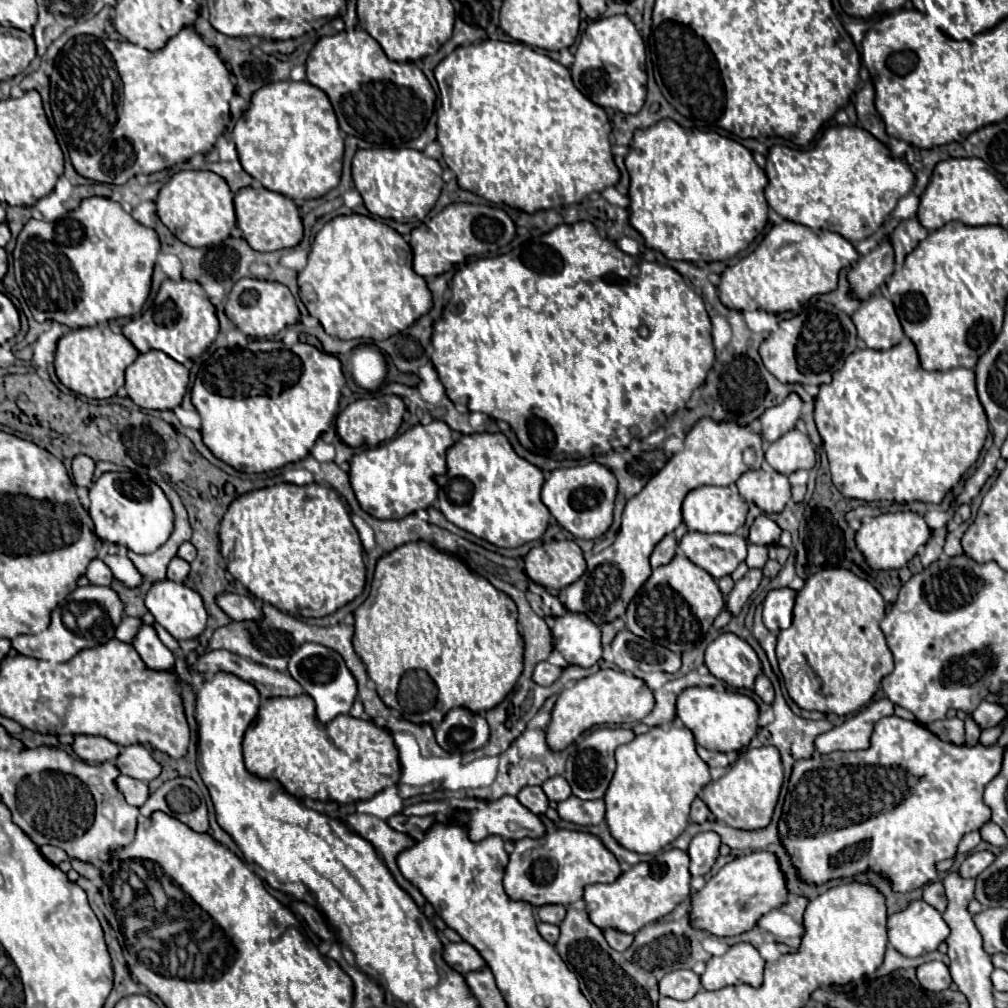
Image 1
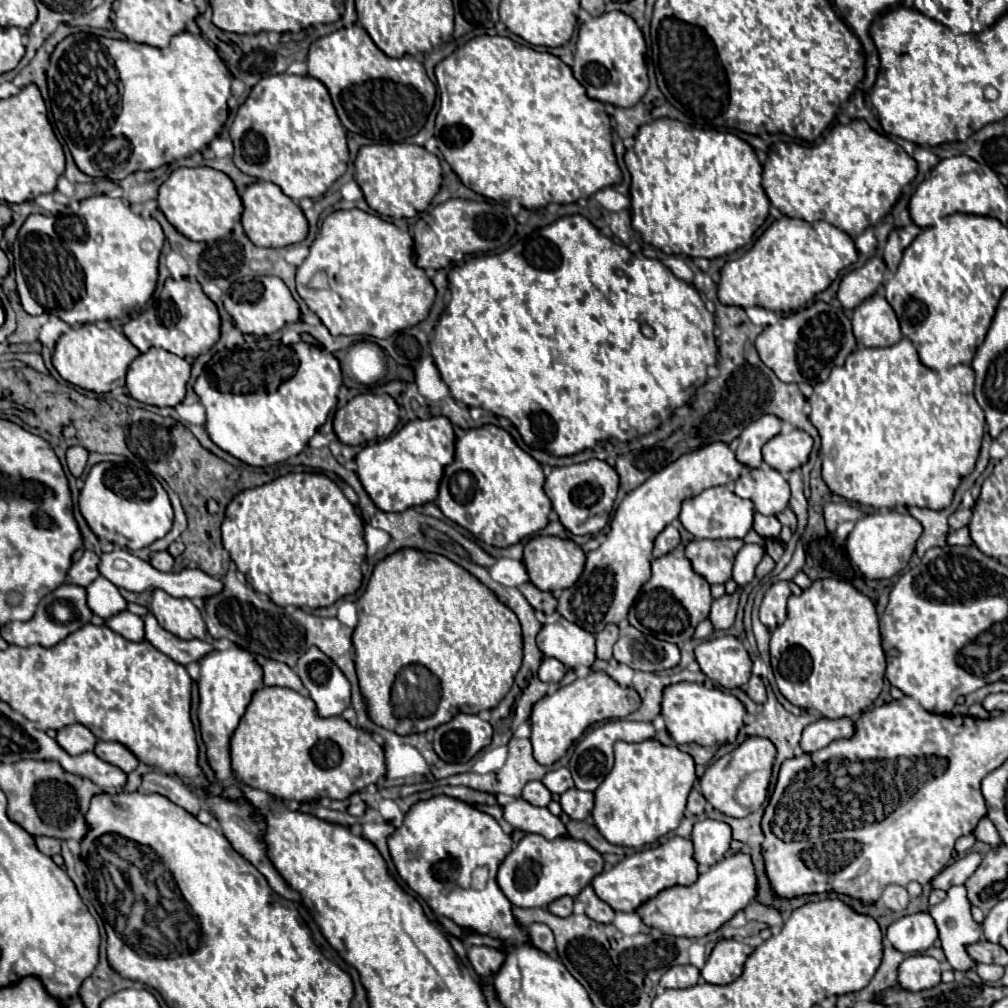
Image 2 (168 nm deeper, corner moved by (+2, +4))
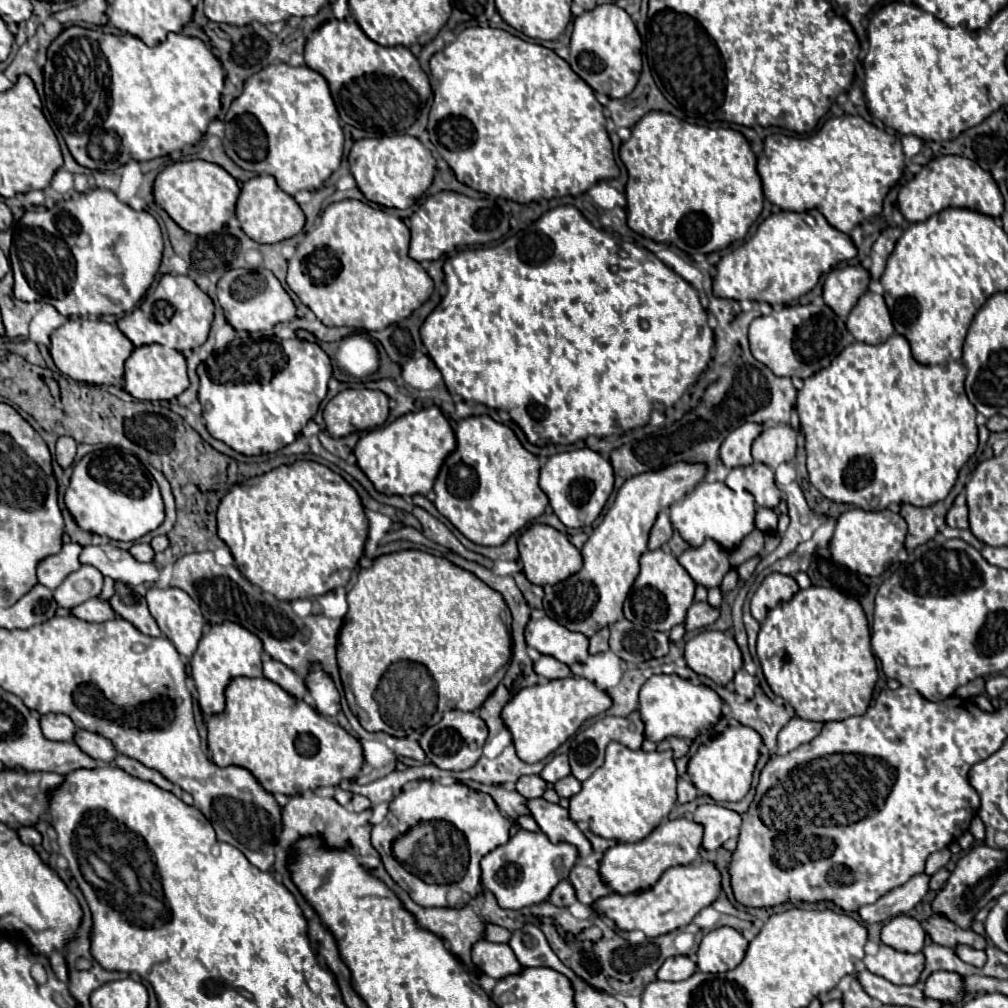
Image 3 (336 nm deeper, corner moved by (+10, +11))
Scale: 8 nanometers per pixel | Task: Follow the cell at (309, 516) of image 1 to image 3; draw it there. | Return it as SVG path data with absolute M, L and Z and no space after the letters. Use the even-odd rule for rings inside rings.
M310 460L278 466L262 476L232 486L220 500L216 520L218 536L230 548L242 576L278 600L322 596L338 586L346 586L364 552L368 534L364 508L356 490L340 474Z

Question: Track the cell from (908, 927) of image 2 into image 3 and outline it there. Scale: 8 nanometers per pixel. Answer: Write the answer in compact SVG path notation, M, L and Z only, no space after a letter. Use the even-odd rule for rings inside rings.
M906 914L894 916L882 928L882 944L904 952L920 952L924 948L924 936L926 932L920 920Z

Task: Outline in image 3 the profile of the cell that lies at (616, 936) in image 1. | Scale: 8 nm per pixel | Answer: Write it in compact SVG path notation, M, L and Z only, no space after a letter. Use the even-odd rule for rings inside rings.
M580 864L574 866L574 870L570 872L568 880L576 890L576 898L582 904L588 904L588 906L592 906L598 898L604 898L604 896L608 896L612 892L608 886L602 886L596 870L584 868Z

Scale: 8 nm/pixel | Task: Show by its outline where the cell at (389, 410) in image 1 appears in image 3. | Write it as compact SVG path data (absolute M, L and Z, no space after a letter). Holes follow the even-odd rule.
M348 388L336 394L324 408L326 432L342 438L352 432L378 428L388 418L388 396L380 390Z

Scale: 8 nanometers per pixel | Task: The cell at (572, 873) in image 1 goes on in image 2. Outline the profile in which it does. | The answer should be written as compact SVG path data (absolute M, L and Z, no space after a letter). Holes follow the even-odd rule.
M526 833L510 851L510 855L500 863L498 887L514 907L548 907L552 901L564 895L576 897L598 873L602 873L602 867L602 855L584 841L572 837L558 837L548 841L542 835Z

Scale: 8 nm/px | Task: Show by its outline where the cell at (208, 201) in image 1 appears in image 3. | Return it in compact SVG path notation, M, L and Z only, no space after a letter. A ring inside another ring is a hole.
M206 160L176 162L166 166L154 180L154 200L168 212L168 216L186 232L196 236L206 236L218 232L230 216L234 216L234 206L238 200L238 182L226 174L218 164Z

